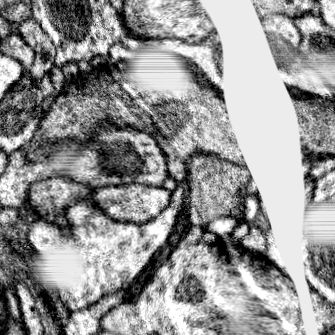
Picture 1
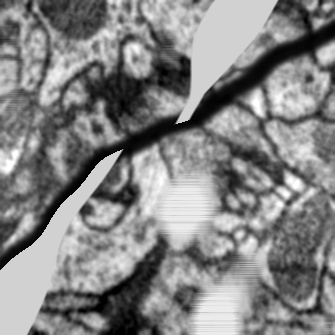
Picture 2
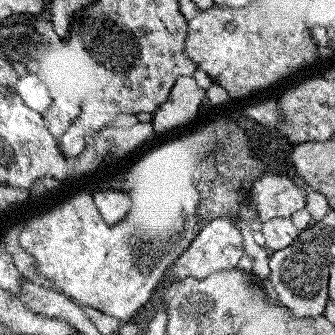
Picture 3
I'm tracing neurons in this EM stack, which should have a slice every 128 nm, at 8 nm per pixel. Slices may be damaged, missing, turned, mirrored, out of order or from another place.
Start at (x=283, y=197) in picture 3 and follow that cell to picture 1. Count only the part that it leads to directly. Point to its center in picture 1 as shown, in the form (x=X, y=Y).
(x=322, y=166)

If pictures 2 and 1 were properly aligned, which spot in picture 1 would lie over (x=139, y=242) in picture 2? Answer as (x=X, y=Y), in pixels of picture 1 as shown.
(x=162, y=236)

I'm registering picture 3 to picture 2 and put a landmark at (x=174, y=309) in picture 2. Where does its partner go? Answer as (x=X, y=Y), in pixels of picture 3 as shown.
(x=176, y=319)

